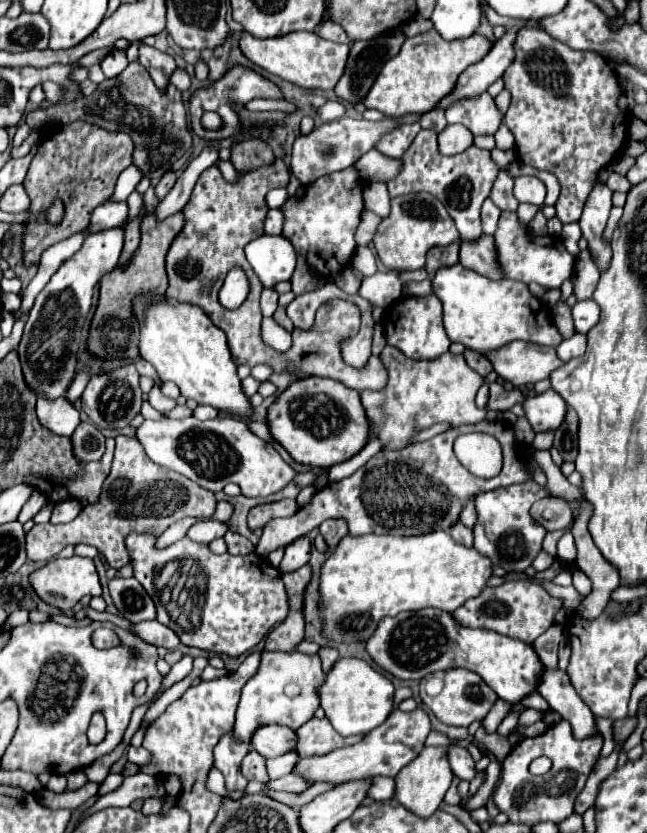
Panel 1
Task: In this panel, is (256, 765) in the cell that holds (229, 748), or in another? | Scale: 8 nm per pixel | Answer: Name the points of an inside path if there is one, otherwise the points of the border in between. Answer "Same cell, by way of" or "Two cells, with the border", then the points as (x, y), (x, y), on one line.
Two cells, with the border (249, 781), (242, 774), (241, 765), (243, 759), (246, 757), (246, 754), (248, 754), (248, 752), (250, 752), (251, 749)

